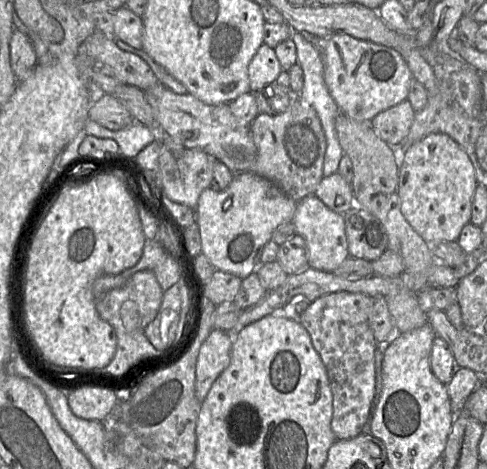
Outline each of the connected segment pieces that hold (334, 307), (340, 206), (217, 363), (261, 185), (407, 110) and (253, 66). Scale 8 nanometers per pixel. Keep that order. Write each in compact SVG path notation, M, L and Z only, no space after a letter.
M334 292L312 301L300 314L330 382L333 396L331 429L336 440L351 439L363 432L375 395L375 350L378 346L369 324L372 297L363 293Z
M339 172L323 177L314 195L329 209L340 214L344 214L355 204L351 183Z
M213 329L200 348L196 363L195 394L202 403L212 384L230 364L233 336Z
M253 172L234 174L232 182L222 191L204 189L195 208L202 254L216 270L246 278L260 265L262 250L277 228L292 222L297 203L277 185Z
M406 99L377 114L370 125L383 141L398 148L408 135L414 116L415 111Z
M263 43L248 66L250 92L275 82L282 70L275 50Z

